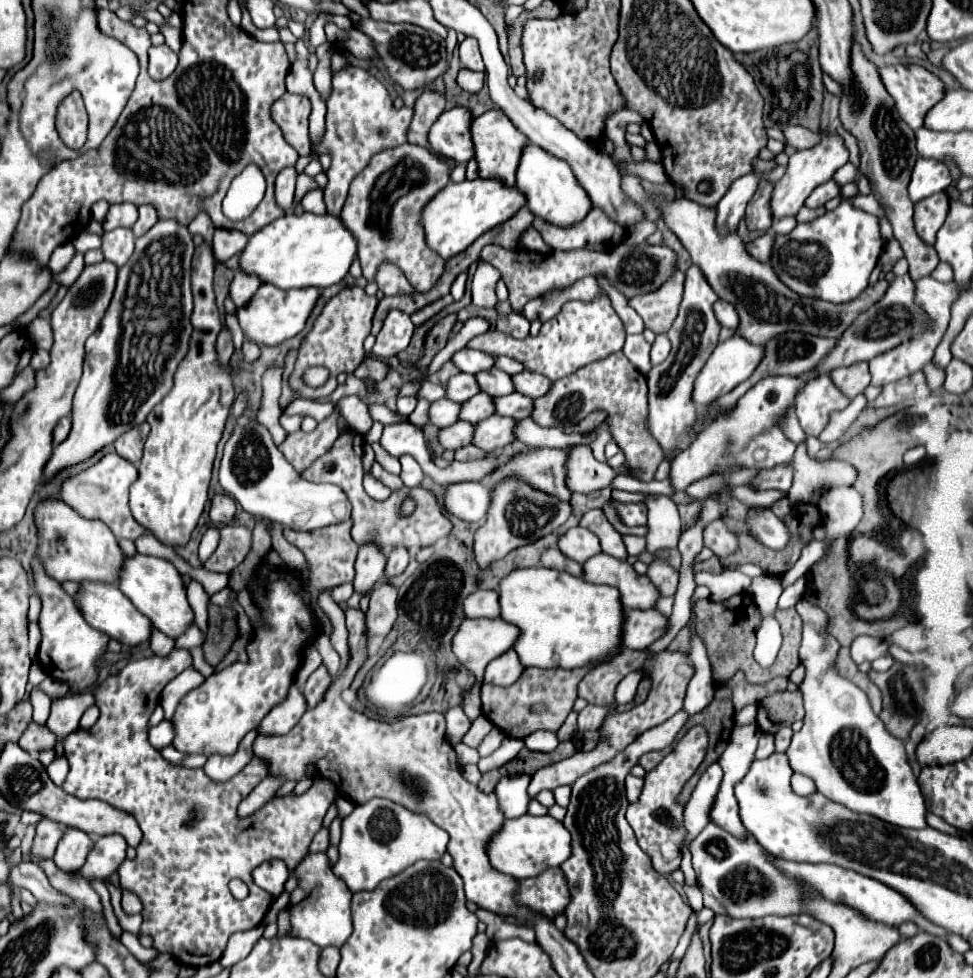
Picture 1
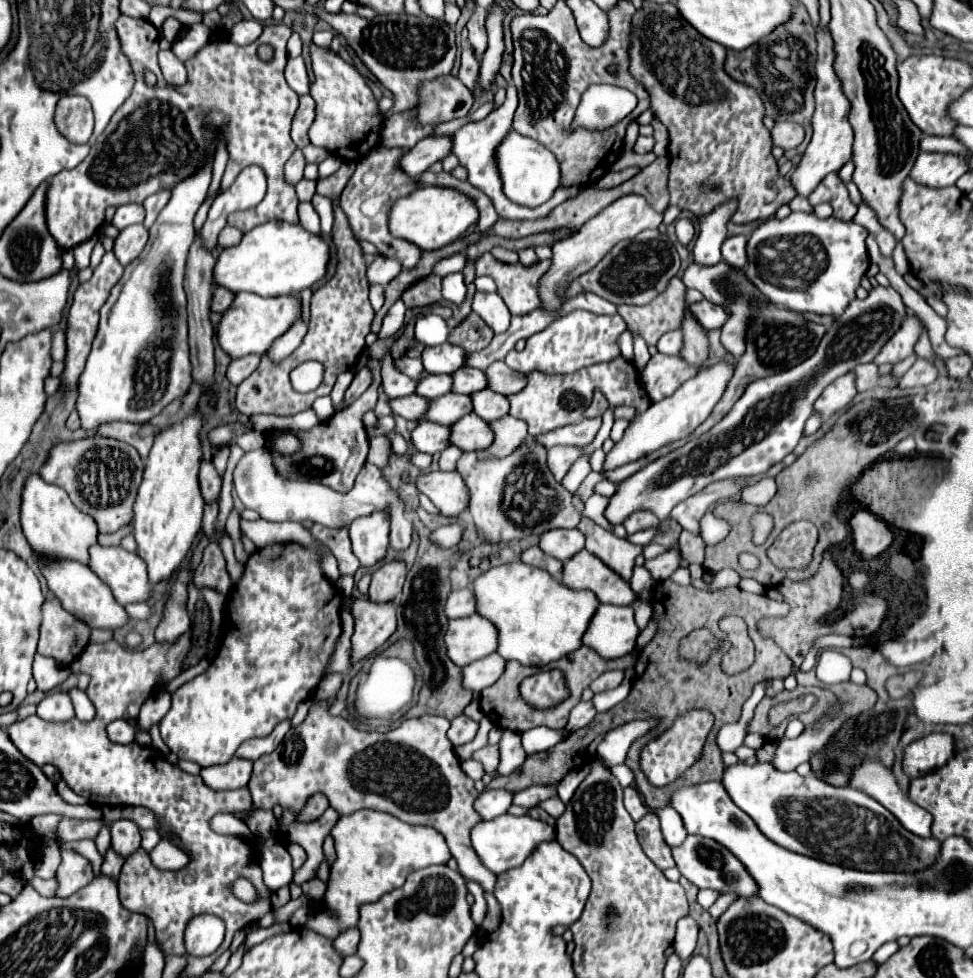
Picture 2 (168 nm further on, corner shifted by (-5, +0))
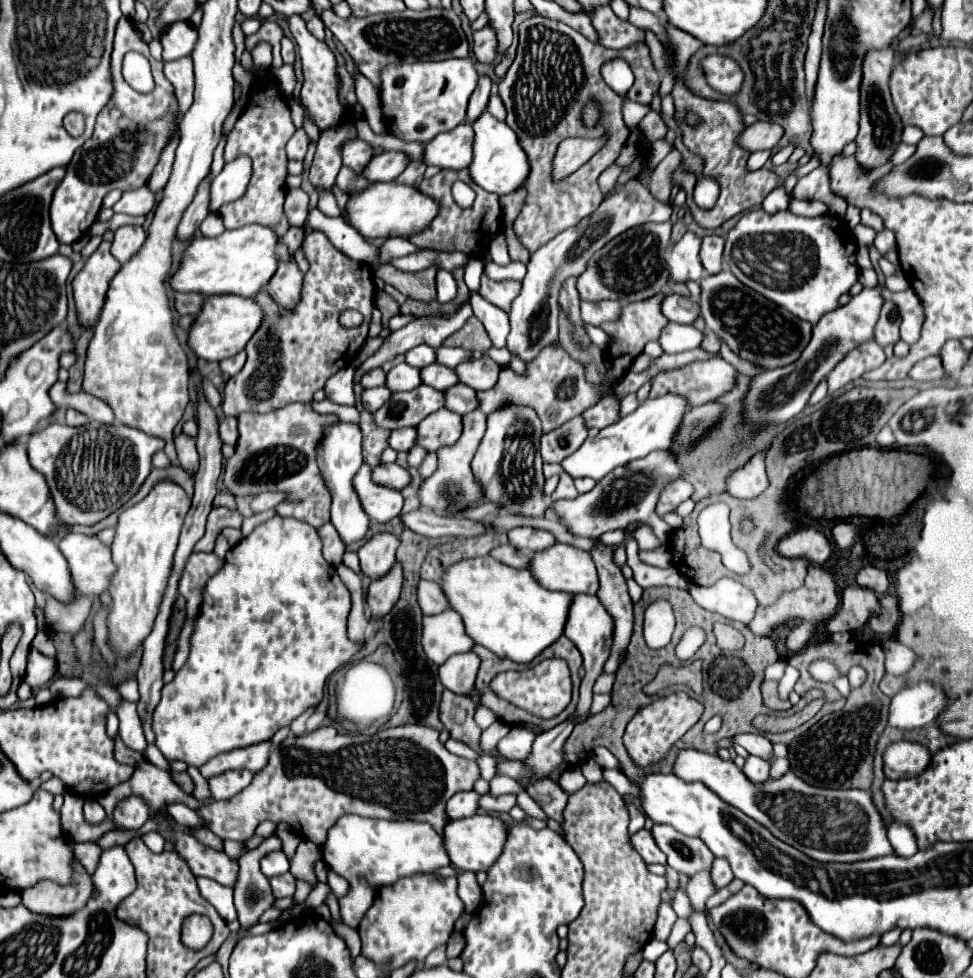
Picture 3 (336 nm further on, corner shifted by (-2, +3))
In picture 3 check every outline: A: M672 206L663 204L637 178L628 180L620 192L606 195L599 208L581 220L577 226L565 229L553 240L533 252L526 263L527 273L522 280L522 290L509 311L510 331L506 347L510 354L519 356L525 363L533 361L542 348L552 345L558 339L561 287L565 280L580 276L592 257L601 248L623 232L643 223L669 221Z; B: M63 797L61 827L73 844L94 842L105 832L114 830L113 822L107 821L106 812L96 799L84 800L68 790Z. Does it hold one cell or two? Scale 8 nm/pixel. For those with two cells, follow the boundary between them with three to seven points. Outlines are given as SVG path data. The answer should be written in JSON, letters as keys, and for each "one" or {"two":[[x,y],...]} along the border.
{"A":"one","B":{"two":[[85,800],[81,809],[83,818],[88,823],[96,824],[106,819]]}}

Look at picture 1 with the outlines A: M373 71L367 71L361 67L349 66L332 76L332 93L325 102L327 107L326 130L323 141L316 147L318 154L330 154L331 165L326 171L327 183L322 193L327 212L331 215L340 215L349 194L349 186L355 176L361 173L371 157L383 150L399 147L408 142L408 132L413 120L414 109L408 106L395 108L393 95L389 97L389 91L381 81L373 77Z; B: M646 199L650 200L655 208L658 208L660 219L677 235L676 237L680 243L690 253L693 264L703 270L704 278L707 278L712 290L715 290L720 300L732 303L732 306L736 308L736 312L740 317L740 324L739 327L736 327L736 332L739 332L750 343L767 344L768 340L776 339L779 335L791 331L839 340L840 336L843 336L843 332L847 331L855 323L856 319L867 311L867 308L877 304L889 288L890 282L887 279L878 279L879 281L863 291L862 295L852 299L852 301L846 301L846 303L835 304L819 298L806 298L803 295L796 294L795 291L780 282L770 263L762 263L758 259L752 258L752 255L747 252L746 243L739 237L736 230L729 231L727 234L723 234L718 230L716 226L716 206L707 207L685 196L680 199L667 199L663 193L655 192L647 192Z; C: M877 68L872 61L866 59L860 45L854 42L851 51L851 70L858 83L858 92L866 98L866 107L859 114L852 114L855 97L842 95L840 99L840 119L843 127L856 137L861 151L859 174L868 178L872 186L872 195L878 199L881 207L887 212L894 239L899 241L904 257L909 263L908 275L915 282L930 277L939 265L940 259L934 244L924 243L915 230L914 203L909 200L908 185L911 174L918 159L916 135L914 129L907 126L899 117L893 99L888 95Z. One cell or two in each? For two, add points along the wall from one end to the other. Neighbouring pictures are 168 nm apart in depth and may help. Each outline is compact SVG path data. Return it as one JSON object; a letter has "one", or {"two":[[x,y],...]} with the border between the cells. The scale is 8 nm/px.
{"A":"one","B":"one","C":"one"}

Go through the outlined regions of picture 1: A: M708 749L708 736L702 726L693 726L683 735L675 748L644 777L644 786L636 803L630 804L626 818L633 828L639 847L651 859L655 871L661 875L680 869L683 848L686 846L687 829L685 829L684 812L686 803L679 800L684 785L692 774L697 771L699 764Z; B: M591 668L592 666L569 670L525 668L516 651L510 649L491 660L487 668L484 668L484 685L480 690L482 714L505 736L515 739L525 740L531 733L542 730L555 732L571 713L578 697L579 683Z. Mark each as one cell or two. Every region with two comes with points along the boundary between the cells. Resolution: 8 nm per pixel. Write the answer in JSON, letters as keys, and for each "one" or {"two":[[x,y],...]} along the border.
{"A":"one","B":{"two":[[526,668],[515,682],[507,686],[500,686],[489,682],[484,683]]}}

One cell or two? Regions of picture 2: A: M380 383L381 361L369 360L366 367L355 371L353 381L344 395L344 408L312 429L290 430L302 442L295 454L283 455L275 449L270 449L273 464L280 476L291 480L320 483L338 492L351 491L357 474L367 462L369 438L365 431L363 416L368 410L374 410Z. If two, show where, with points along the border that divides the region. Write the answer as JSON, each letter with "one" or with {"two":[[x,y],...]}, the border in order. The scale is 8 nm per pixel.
{"A":{"two":[[367,365],[372,374],[372,382],[350,404],[344,407]]}}

